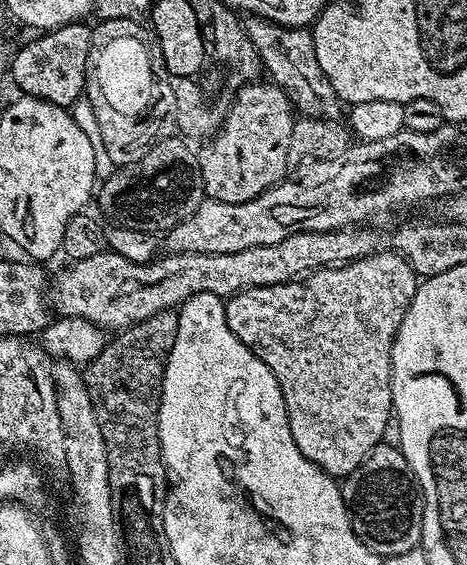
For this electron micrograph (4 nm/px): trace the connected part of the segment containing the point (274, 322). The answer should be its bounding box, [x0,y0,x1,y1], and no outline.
[225,252,419,479]

